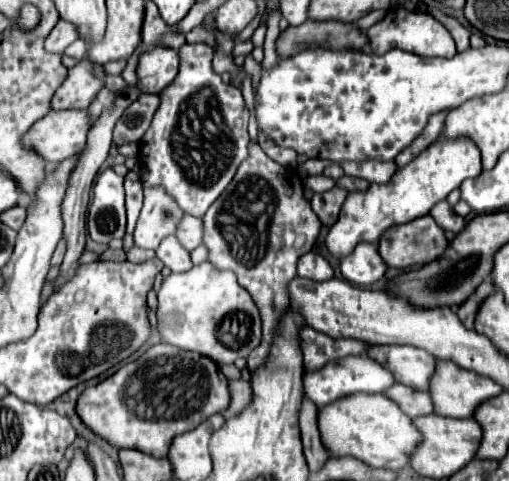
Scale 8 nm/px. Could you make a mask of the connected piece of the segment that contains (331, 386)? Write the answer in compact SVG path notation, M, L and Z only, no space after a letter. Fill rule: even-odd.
M367 354L341 358L337 362L327 362L321 370L305 372L305 376L303 376L305 394L319 408L327 406L329 402L333 402L341 396L349 396L349 394L355 394L355 392L365 392L365 394L385 392L389 386L393 386L393 382L395 382L393 374L389 374L389 370L385 370L383 366L377 366L377 362L373 362Z

